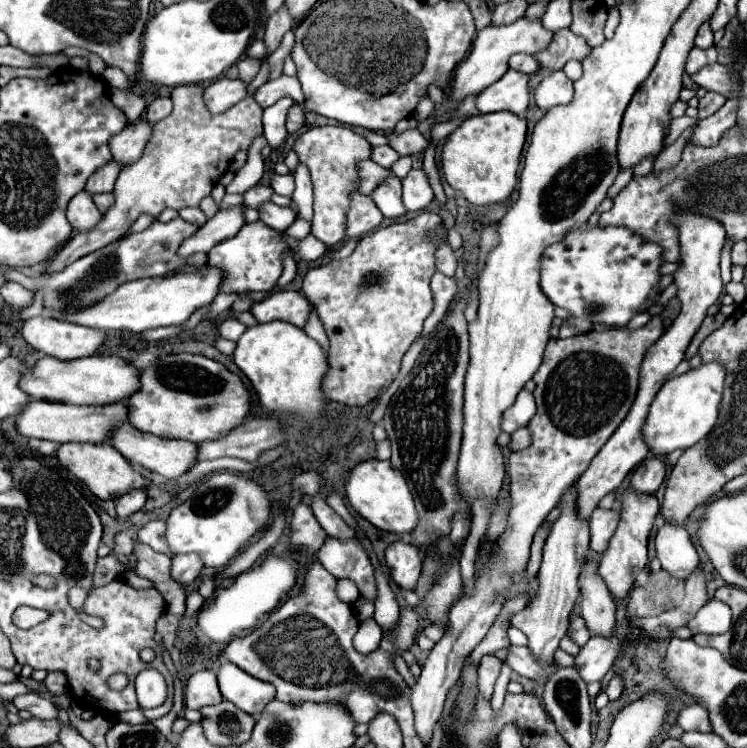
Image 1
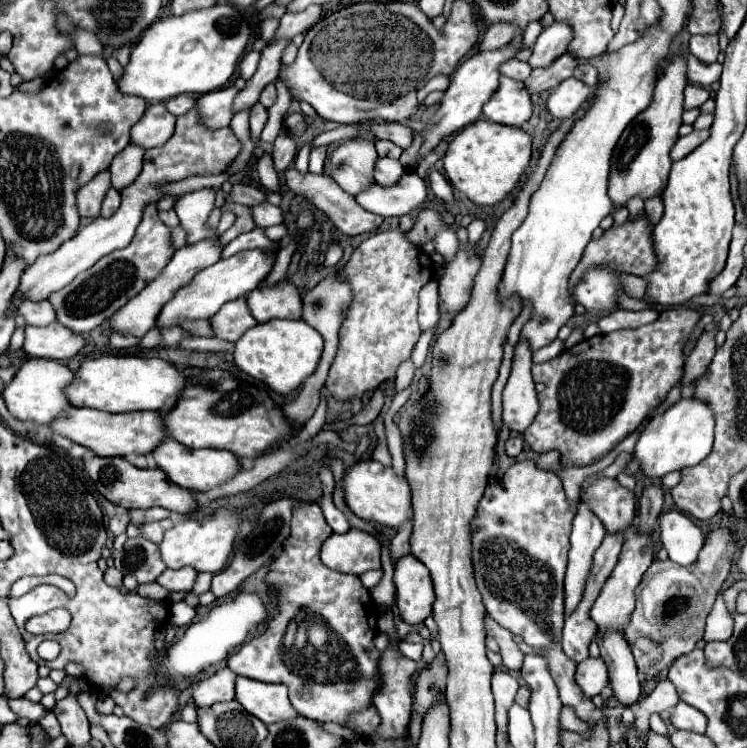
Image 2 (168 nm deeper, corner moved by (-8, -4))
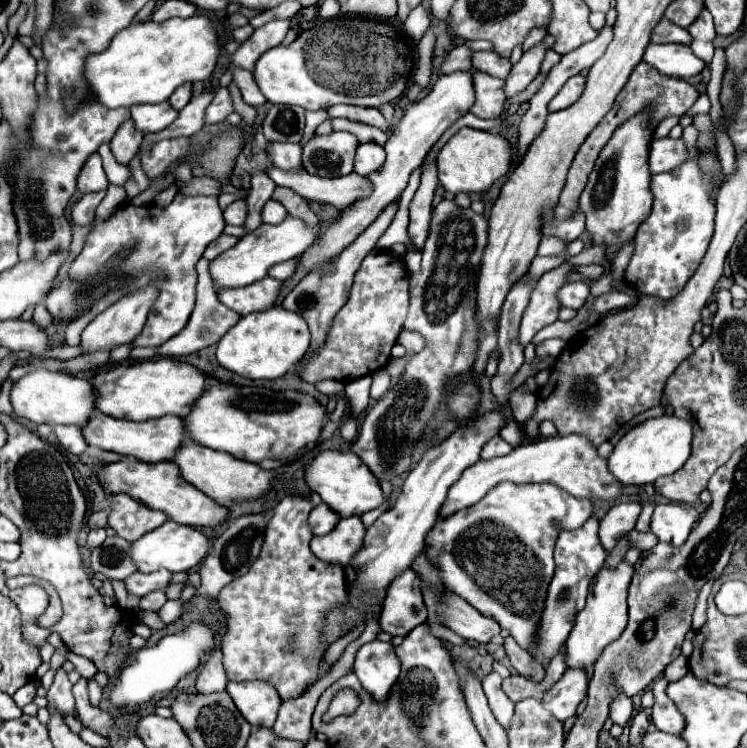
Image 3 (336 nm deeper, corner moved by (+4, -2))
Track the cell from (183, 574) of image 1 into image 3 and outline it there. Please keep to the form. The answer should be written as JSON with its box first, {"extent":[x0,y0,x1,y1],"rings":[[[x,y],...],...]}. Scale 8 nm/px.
{"extent":[124,571,172,597],"rings":[[[154,571],[154,573],[132,573],[124,583],[128,587],[130,593],[142,597],[148,595],[152,591],[164,589],[168,583],[172,581],[172,573],[170,571]]]}

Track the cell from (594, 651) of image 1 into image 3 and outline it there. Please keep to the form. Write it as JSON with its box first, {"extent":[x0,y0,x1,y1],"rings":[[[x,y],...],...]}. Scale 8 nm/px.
{"extent":[544,669,588,721],"rings":[[[566,669],[564,675],[552,685],[552,689],[544,695],[544,707],[560,721],[576,715],[576,707],[582,699],[586,699],[588,691],[588,675],[584,669]]]}

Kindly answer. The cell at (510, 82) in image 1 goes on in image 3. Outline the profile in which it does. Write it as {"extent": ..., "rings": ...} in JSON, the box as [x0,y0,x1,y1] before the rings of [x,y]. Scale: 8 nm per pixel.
{"extent":[470,73,506,119],"rings":[[[474,73],[474,89],[476,89],[476,103],[472,105],[470,113],[480,119],[496,119],[502,115],[506,105],[504,93],[504,79],[496,79],[492,75]]]}

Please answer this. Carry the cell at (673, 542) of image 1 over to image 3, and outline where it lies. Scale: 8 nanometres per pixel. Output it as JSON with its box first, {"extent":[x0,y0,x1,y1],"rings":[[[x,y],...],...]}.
{"extent":[650,503,698,547],"rings":[[[660,503],[654,509],[650,531],[658,537],[658,541],[664,541],[672,547],[680,547],[686,541],[692,523],[696,519],[698,519],[698,509],[692,505]]]}

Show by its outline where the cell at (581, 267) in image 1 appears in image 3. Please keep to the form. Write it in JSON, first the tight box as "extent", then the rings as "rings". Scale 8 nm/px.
{"extent":[560,281,590,309],"rings":[[[582,281],[568,283],[568,287],[564,287],[564,291],[560,291],[562,307],[570,307],[570,309],[580,309],[588,297],[590,297],[590,289]]]}

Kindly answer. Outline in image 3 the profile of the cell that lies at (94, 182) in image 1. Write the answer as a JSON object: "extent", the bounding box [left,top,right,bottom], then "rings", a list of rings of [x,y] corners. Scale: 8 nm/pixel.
{"extent":[110,119,144,165],"rings":[[[132,119],[126,121],[126,123],[116,131],[114,139],[110,141],[110,149],[112,149],[114,159],[116,159],[118,163],[122,163],[122,165],[128,165],[128,163],[134,159],[134,155],[138,153],[140,145],[142,145],[142,137],[144,137],[144,135],[140,135],[140,131],[134,129]]]}

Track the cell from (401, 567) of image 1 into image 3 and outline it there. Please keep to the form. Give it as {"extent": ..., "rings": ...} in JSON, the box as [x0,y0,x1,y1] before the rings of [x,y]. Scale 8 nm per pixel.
{"extent":[380,569,428,635],"rings":[[[412,569],[402,571],[386,589],[380,625],[390,635],[408,635],[414,627],[428,621],[420,579]]]}

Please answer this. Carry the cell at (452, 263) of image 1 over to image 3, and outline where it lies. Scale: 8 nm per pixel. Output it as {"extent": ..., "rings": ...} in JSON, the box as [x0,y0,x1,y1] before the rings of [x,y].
{"extent":[408,153,438,249],"rings":[[[428,153],[424,173],[422,173],[422,183],[410,203],[410,223],[408,223],[408,237],[414,243],[416,249],[422,249],[422,245],[428,239],[430,233],[430,223],[432,223],[432,195],[438,185],[436,177],[436,153]]]}

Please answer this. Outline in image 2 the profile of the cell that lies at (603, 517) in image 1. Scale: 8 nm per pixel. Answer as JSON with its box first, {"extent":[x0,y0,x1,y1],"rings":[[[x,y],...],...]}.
{"extent":[580,477,636,533],"rings":[[[598,477],[580,491],[580,501],[586,503],[604,523],[608,533],[628,529],[636,517],[636,495],[624,489],[616,479]]]}

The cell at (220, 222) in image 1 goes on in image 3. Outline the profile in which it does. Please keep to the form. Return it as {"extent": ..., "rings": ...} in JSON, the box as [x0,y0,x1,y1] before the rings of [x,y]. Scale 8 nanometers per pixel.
{"extent":[80,285,158,353],"rings":[[[146,285],[146,287],[140,287],[140,289],[134,289],[132,293],[124,295],[122,299],[118,299],[114,305],[110,305],[108,309],[104,309],[102,313],[98,313],[90,323],[88,327],[82,331],[82,341],[80,345],[84,347],[84,353],[92,353],[96,349],[112,349],[116,345],[122,345],[122,343],[132,343],[144,329],[144,323],[146,323],[146,317],[148,317],[148,311],[150,307],[154,305],[158,297],[158,287],[156,285]]]}

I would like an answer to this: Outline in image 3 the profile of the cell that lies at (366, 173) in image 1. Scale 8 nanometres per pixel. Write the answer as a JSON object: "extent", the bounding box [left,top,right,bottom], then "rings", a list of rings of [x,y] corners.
{"extent":[302,131,360,177],"rings":[[[332,131],[324,137],[312,137],[304,145],[302,163],[310,175],[318,177],[340,177],[352,173],[354,155],[360,141],[356,135],[346,131]]]}

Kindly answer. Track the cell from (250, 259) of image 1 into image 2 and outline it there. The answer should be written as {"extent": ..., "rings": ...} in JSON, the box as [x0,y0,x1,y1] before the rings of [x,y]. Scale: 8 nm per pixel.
{"extent":[222,229,274,257],"rings":[[[252,229],[248,233],[242,233],[238,235],[234,241],[230,241],[224,251],[222,251],[222,257],[232,257],[234,253],[240,253],[240,251],[246,251],[246,249],[270,249],[274,243],[264,235],[262,229]]]}

